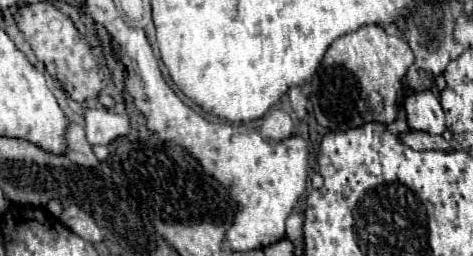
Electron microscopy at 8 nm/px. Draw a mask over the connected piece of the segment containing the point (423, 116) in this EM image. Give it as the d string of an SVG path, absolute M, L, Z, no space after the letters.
M431 92L411 94L405 100L405 112L411 130L419 130L427 134L443 134L445 114L439 100Z

